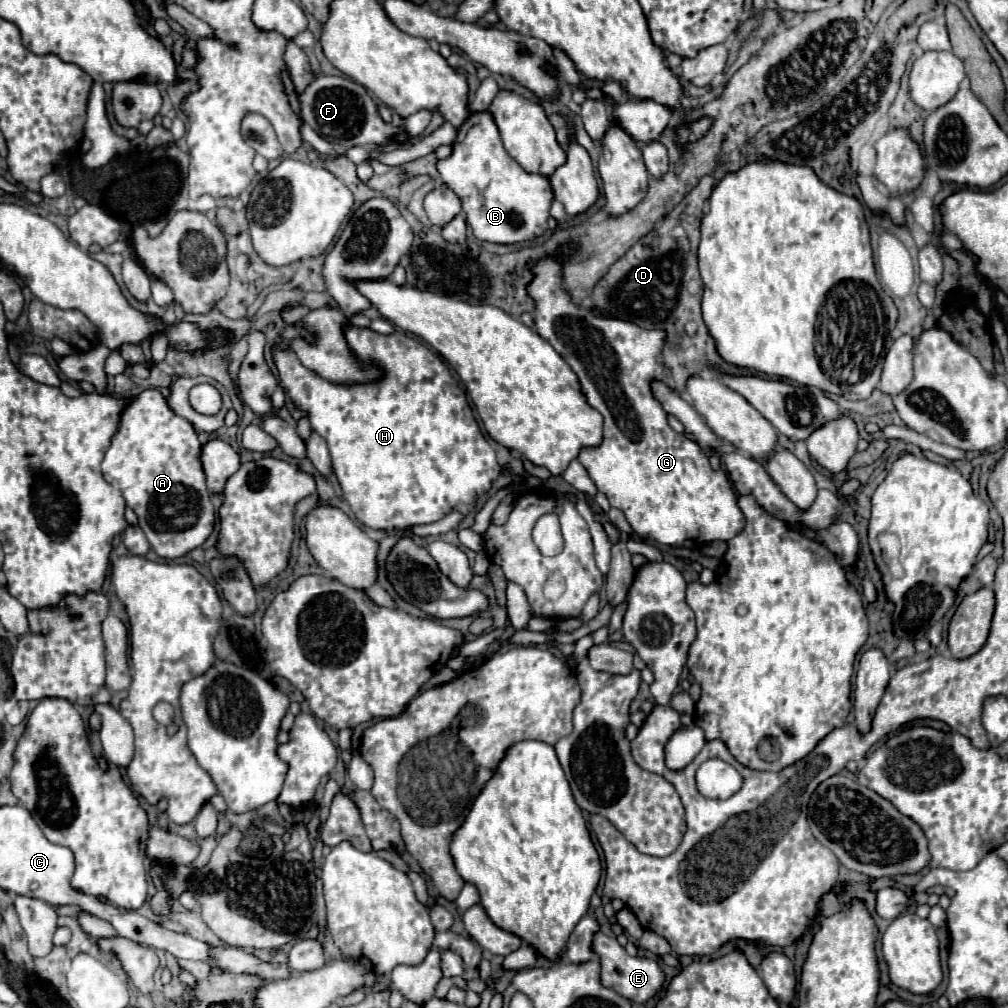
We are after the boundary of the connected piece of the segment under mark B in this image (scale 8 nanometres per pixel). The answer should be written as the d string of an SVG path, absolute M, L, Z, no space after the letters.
M489 110L471 112L453 142L449 158L437 162L441 180L461 198L473 236L493 244L517 244L539 238L547 230L553 190L549 180L527 174L507 152Z

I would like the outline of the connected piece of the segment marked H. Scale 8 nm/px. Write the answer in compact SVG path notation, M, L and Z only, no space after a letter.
M349 326L345 328L345 338L357 358L373 362L385 370L381 382L359 386L327 382L307 370L287 348L275 352L275 364L291 400L307 412L311 428L325 438L343 498L357 520L373 530L407 528L437 522L459 502L475 504L477 496L483 496L491 488L491 482L499 476L501 468L495 460L495 450L485 440L471 406L467 404L465 390L453 380L449 368L431 348L401 330L383 336L369 328Z

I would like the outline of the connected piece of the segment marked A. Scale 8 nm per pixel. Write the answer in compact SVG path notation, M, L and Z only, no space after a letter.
M143 390L123 410L119 430L101 462L101 472L111 486L121 490L127 506L135 510L139 528L145 532L157 556L167 560L181 558L193 548L199 548L215 530L215 510L205 486L205 472L201 468L201 442L195 428L169 410L167 400L159 390Z

